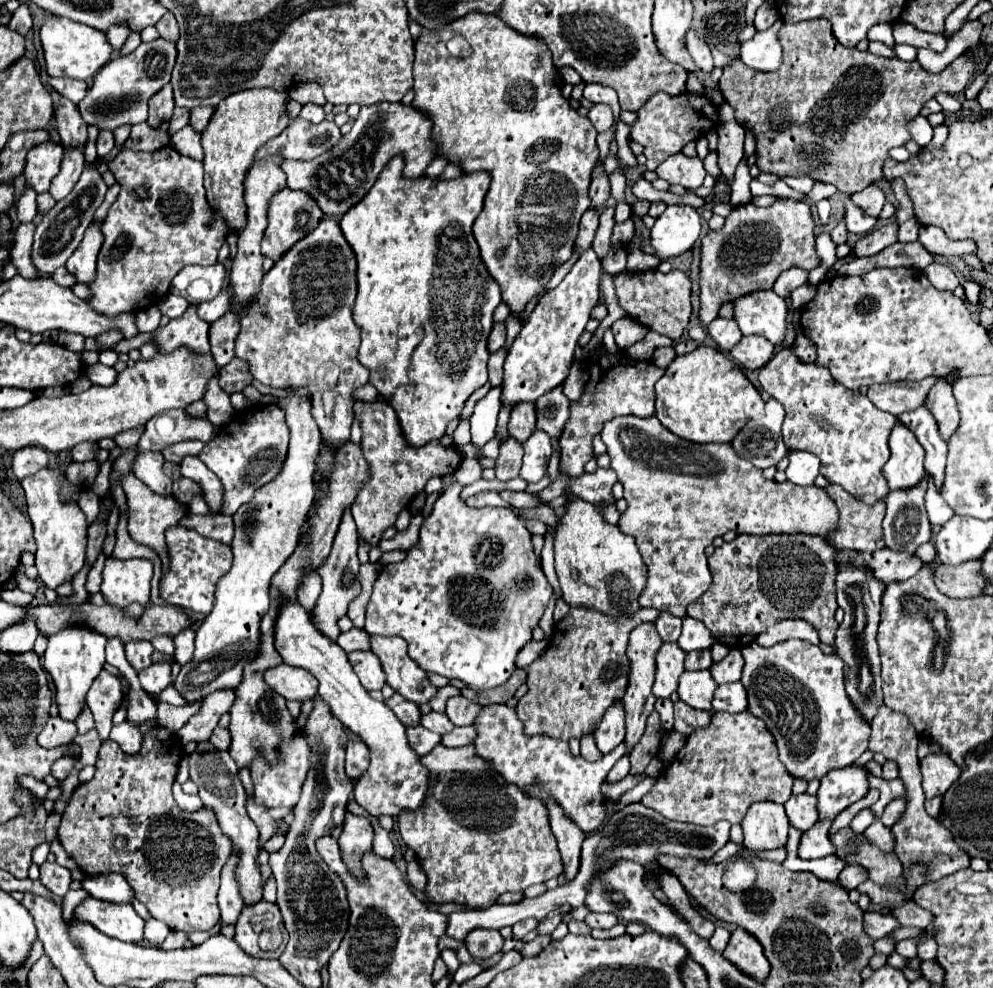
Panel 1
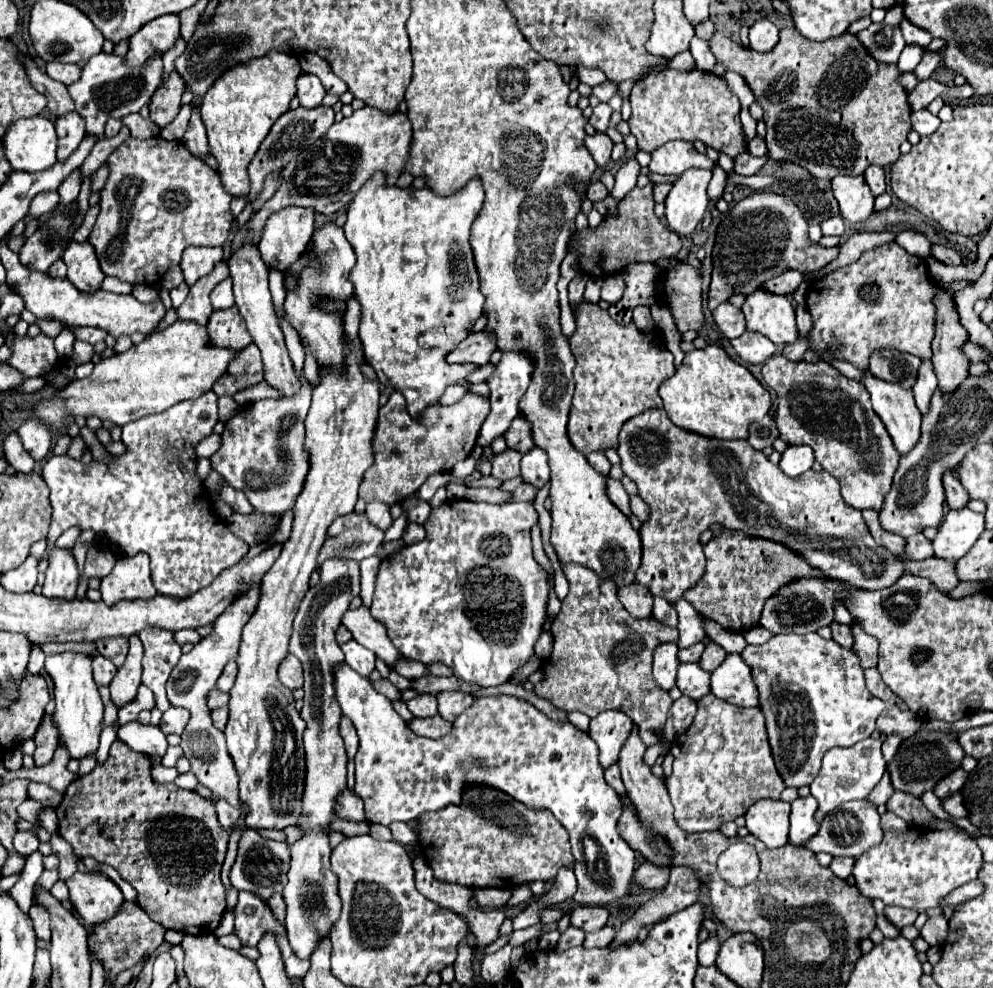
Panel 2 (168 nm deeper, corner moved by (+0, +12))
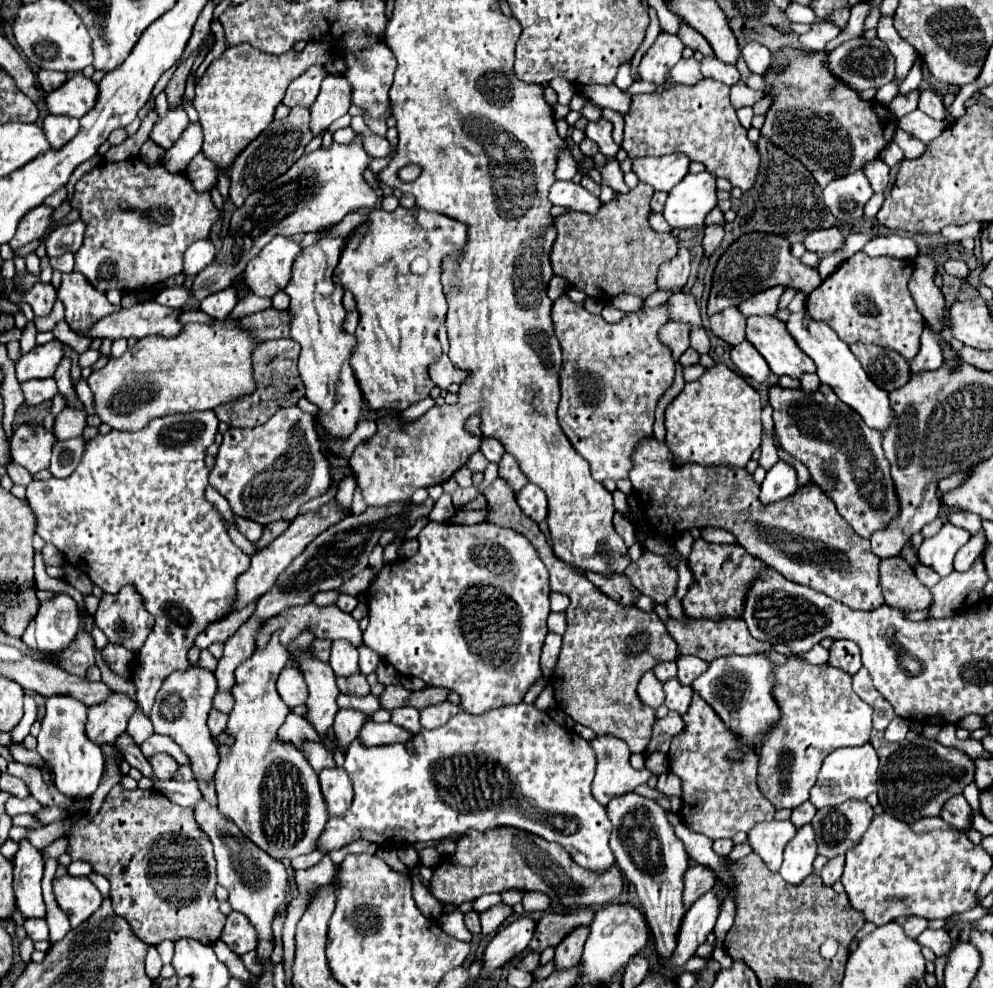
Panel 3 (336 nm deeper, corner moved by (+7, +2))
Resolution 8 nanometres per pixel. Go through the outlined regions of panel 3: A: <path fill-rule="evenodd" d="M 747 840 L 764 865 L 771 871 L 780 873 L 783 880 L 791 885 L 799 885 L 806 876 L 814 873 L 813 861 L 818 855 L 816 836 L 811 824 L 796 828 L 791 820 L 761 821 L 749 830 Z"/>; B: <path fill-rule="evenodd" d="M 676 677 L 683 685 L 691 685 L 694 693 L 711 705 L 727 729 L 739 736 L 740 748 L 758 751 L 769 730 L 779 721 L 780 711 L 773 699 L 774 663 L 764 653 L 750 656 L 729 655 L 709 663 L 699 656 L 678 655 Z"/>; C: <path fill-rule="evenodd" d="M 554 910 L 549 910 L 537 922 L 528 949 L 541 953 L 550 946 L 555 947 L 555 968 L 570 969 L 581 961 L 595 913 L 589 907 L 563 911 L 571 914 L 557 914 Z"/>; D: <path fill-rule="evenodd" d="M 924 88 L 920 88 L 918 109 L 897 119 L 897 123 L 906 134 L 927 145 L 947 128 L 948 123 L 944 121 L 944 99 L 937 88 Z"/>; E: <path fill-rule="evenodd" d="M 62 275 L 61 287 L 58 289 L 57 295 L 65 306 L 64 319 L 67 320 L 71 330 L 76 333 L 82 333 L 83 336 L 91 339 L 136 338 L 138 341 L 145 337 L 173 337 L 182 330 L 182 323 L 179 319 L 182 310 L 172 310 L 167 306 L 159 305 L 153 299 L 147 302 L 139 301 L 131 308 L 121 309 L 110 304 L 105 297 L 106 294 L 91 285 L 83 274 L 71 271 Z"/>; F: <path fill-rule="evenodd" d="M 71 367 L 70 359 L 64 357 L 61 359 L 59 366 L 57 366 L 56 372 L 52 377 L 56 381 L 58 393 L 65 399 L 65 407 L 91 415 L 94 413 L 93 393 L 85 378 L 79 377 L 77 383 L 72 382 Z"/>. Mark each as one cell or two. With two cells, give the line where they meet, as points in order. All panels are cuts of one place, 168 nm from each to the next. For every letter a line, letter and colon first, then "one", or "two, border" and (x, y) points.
A: two, border (796, 828), (794, 835), (784, 846), (778, 871)
B: two, border (710, 663), (701, 673), (690, 684)
C: two, border (589, 926), (583, 925), (574, 928), (556, 947)
D: two, border (917, 109), (935, 119), (943, 121)
E: two, border (119, 308), (101, 317), (87, 330), (81, 332)
F: two, border (74, 383), (74, 391), (84, 406), (85, 413)

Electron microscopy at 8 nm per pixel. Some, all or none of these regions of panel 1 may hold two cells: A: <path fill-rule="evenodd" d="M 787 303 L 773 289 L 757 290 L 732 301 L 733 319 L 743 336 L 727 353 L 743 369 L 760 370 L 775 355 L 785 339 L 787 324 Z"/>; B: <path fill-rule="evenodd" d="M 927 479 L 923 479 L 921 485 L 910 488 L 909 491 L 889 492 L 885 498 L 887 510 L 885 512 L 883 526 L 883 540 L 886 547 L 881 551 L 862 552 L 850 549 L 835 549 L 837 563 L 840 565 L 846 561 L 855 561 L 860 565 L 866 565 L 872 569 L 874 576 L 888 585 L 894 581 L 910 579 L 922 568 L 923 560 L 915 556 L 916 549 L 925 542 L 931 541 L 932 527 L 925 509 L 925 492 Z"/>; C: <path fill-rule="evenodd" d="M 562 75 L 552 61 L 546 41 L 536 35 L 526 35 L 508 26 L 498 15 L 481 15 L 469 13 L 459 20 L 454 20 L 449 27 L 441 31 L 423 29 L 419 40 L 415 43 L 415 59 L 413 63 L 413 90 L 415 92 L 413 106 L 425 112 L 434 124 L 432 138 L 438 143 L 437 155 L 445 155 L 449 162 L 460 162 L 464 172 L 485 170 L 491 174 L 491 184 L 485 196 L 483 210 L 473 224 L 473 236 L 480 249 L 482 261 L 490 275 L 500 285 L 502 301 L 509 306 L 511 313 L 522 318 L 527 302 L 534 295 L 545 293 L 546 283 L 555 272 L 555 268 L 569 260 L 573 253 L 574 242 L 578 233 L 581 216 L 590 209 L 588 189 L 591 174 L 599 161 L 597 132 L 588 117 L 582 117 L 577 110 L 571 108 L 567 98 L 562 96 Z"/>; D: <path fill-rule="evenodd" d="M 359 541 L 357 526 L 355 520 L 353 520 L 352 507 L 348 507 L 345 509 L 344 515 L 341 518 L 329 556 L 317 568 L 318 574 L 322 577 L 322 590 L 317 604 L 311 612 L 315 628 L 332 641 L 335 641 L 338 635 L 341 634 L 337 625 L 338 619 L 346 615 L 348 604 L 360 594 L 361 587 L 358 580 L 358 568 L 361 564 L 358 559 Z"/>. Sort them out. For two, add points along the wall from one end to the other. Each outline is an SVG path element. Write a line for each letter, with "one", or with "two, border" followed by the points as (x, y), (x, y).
A: two, border (743, 336), (748, 334), (762, 335), (777, 348)
B: two, border (886, 547), (897, 551), (910, 551), (914, 553)
C: one
D: one

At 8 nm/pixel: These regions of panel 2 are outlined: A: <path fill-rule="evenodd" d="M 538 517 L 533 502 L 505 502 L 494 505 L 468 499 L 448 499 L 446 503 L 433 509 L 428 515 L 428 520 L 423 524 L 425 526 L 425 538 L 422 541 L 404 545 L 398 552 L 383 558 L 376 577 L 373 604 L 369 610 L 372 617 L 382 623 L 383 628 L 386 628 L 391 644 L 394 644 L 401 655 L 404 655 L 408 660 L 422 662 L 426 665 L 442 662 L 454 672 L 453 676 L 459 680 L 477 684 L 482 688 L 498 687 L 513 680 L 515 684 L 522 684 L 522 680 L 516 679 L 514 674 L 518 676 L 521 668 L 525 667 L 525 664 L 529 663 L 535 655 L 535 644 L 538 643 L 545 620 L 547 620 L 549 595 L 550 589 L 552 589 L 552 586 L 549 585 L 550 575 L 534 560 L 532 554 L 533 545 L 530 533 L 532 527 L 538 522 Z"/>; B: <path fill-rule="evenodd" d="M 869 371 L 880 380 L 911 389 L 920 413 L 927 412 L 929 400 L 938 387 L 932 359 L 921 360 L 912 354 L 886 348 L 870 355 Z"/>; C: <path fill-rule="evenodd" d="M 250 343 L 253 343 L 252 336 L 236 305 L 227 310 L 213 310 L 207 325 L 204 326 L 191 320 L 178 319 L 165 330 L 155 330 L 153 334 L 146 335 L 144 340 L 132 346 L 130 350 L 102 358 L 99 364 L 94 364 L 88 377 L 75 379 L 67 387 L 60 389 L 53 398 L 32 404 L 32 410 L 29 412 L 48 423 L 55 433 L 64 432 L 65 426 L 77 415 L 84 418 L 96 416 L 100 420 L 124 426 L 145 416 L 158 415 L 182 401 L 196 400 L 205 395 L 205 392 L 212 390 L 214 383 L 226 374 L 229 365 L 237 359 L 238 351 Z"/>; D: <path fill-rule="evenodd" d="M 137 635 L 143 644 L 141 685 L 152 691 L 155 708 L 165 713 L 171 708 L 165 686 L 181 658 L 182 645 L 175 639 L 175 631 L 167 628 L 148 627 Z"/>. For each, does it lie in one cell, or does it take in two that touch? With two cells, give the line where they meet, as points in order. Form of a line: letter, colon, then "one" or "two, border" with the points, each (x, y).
A: one
B: two, border (921, 360), (916, 372), (916, 379), (911, 388)
C: two, border (207, 325), (210, 337), (217, 344), (232, 347), (237, 351)
D: one

